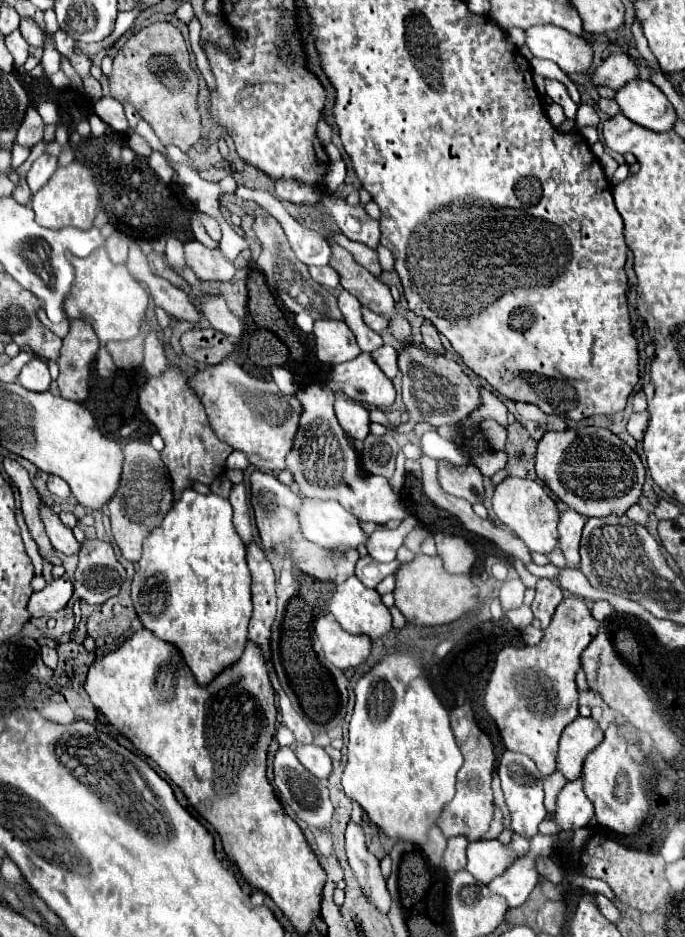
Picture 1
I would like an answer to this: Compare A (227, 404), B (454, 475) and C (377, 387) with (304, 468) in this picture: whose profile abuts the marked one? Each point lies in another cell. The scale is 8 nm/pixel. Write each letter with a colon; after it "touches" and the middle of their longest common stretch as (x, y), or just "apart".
A: touches (297, 422)
B: apart
C: touches (329, 388)

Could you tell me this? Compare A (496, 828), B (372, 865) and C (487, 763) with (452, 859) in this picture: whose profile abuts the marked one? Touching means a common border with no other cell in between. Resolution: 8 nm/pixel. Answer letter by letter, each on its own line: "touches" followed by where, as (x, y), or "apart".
A: apart
B: apart
C: touches (461, 835)

